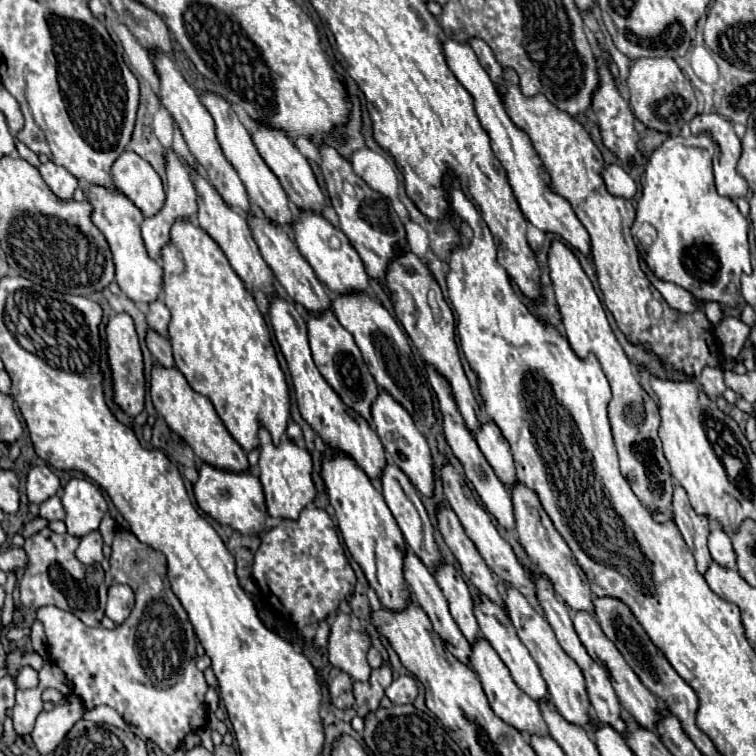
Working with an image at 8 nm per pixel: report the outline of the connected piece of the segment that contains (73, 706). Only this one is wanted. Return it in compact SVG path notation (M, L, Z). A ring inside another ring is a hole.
M71 696L71 702L57 704L49 712L41 712L37 716L35 728L31 732L31 738L41 754L51 754L61 744L63 736L73 728L77 720L81 720L85 706L77 696Z

